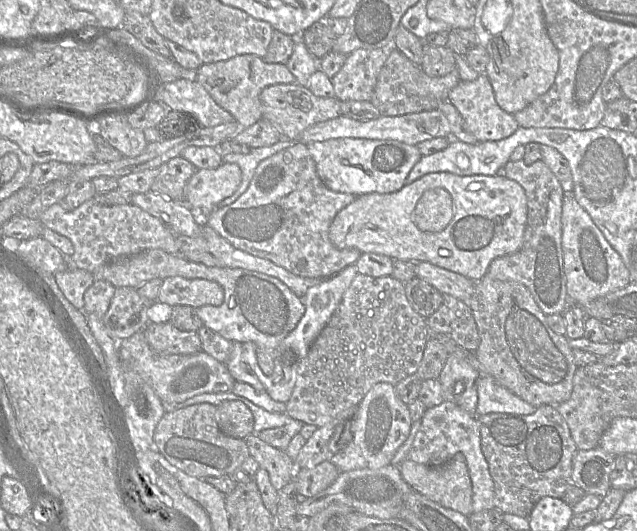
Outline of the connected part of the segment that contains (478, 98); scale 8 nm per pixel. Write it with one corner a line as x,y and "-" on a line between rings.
485,73
474,81
461,81
453,88
448,101
455,106
470,132
479,142
498,141
512,135
519,127
516,119
497,104
492,85

